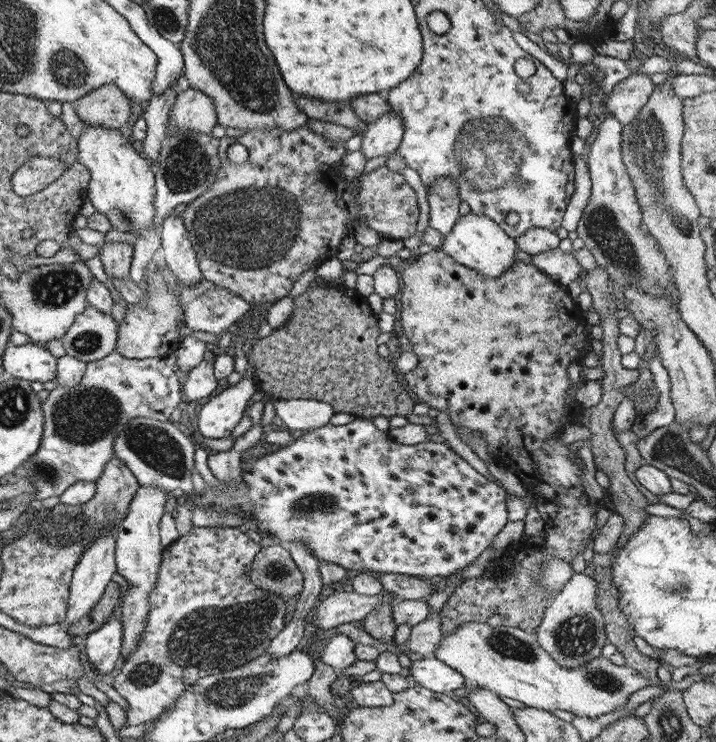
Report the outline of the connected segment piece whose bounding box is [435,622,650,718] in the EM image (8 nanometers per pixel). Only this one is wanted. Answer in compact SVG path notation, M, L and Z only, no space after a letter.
M464 622L453 632L442 636L436 647L436 658L444 664L456 669L468 683L478 685L486 690L492 690L500 697L511 698L524 703L527 707L545 711L567 710L574 716L594 718L626 707L628 698L638 690L650 685L642 674L634 668L612 664L610 658L603 655L594 658L592 662L580 668L562 668L546 650L538 644L538 637L526 634L524 630L512 627L498 627L478 622Z

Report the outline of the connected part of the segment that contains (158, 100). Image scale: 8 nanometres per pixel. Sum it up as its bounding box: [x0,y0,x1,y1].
[142,85,176,162]

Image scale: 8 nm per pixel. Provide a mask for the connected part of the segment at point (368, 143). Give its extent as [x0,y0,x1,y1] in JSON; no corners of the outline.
[361,110,404,162]

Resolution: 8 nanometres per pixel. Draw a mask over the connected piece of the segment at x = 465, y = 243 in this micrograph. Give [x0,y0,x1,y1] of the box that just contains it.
[442,212,517,278]

